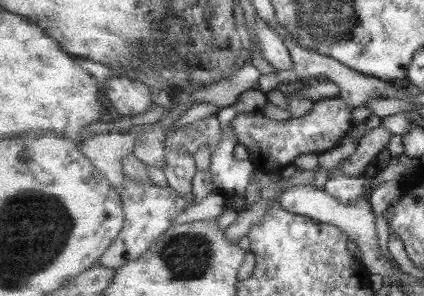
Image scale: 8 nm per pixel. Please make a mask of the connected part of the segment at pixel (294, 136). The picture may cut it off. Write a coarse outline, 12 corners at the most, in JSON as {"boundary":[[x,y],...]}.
{"boundary":[[340,96],[302,118],[232,120],[259,169],[281,173],[338,148],[354,126]]}

